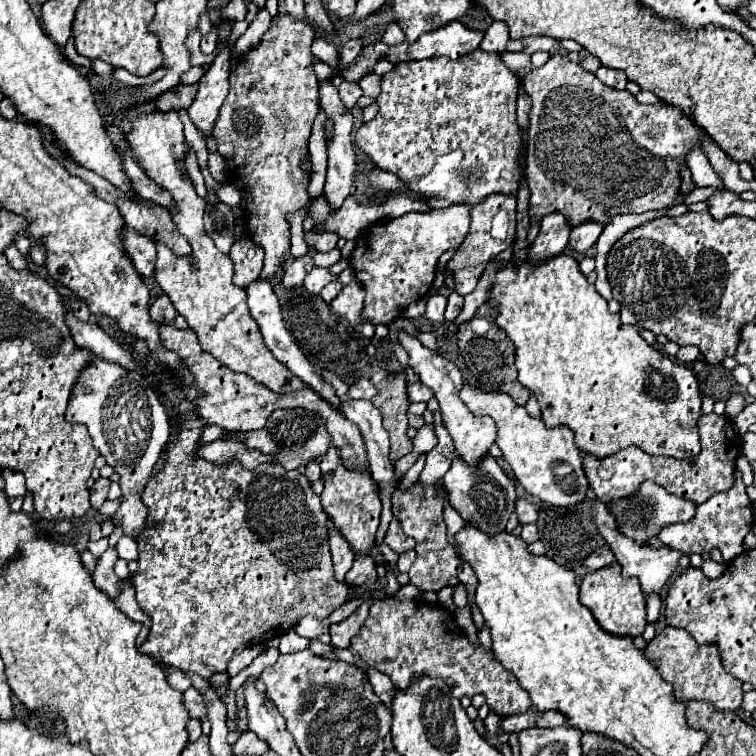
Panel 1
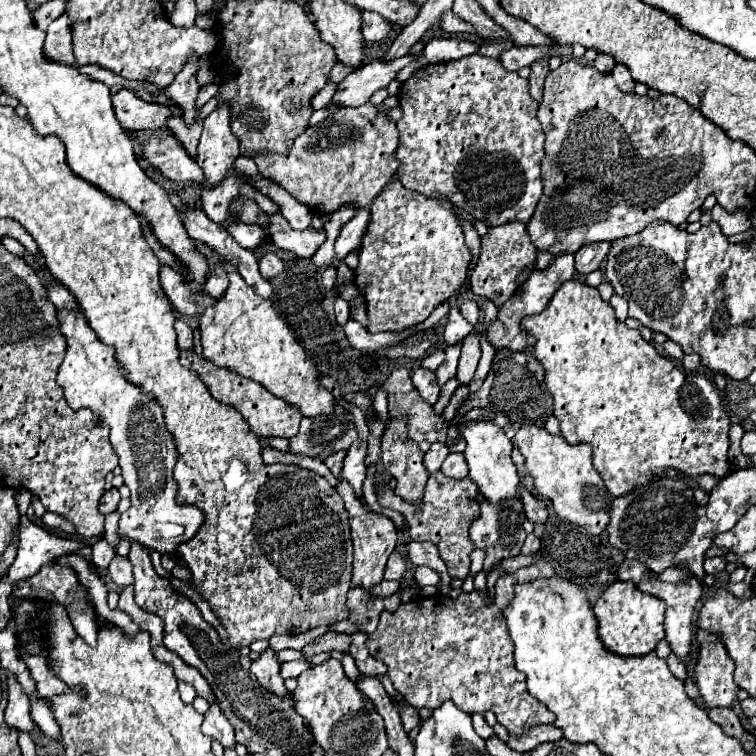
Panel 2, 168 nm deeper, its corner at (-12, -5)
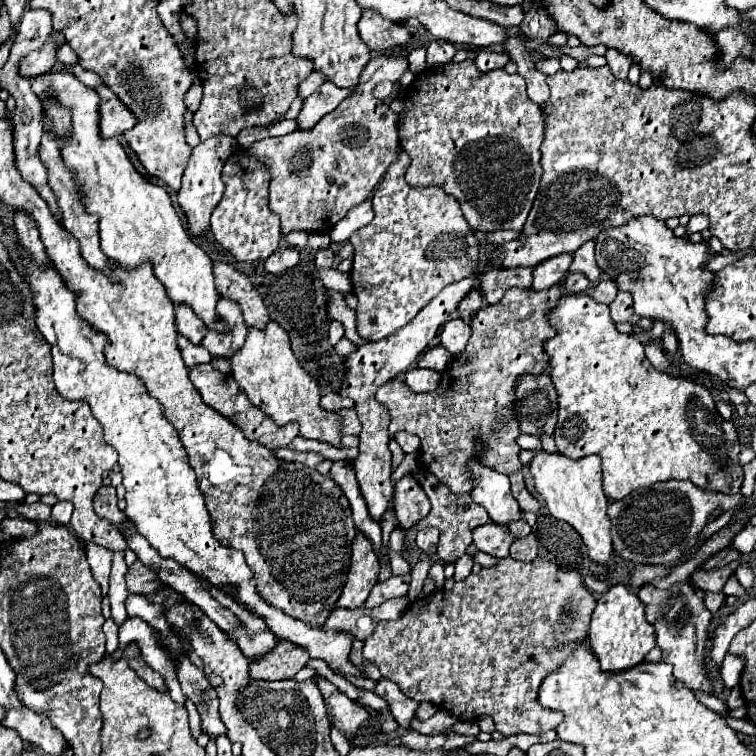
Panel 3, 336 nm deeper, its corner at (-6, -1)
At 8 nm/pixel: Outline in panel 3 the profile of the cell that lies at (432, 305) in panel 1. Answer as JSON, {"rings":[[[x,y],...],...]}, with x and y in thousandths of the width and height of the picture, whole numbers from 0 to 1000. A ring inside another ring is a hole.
{"rings":[[[598,421],[587,429],[585,439],[582,439],[582,455],[598,468],[606,471],[606,466],[611,466],[611,460],[616,458],[622,447],[622,431],[611,423],[611,421]]]}

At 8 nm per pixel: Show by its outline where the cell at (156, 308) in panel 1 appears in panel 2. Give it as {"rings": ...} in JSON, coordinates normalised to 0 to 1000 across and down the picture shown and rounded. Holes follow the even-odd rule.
{"rings":[[[241,421],[233,423],[233,442],[235,442],[235,460],[238,463],[257,463],[254,434]]]}

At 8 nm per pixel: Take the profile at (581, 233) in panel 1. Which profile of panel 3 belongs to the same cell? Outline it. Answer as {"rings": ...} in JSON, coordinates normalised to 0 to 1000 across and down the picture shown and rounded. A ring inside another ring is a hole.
{"rings":[[[778,317],[775,323],[770,323],[770,328],[765,328],[765,333],[759,333],[754,360],[770,360],[780,373],[794,370],[794,354],[786,344],[786,317]]]}

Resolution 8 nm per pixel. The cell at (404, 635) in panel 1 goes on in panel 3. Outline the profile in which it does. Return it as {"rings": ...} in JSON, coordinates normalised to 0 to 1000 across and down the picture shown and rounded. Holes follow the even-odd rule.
{"rings":[[[664,738],[653,751],[638,751],[635,759],[622,759],[616,767],[603,770],[598,780],[577,780],[574,786],[566,786],[556,794],[548,794],[537,810],[526,817],[526,820],[505,820],[495,839],[481,849],[481,870],[487,876],[492,876],[495,881],[503,884],[505,894],[513,899],[521,899],[529,913],[550,926],[550,929],[571,929],[574,934],[579,934],[582,939],[590,939],[595,944],[601,944],[608,952],[630,952],[638,944],[646,944],[653,950],[656,966],[664,974],[677,974],[677,971],[720,971],[725,966],[738,963],[738,958],[743,955],[743,942],[733,942],[733,939],[722,939],[712,931],[712,907],[717,902],[717,894],[722,894],[725,889],[730,889],[749,868],[751,868],[751,857],[759,847],[772,847],[778,841],[778,825],[780,825],[780,815],[783,807],[788,802],[786,788],[772,778],[770,765],[762,754],[743,754],[735,746],[730,746],[722,738],[709,738],[704,743],[688,743],[680,738]]]}

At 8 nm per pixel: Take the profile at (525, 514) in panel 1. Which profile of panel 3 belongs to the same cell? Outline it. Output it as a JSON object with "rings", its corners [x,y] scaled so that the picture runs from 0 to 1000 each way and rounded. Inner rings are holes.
{"rings":[[[733,376],[725,384],[714,384],[709,386],[706,381],[675,381],[669,384],[669,392],[651,405],[640,405],[638,410],[630,413],[630,418],[624,421],[624,444],[614,460],[614,466],[608,471],[603,471],[598,476],[595,484],[590,484],[590,489],[585,492],[585,505],[582,511],[569,520],[545,519],[536,505],[520,501],[511,508],[505,508],[497,519],[497,529],[505,532],[516,548],[516,574],[524,571],[542,571],[550,574],[558,582],[556,598],[553,598],[553,608],[556,616],[566,624],[571,624],[579,635],[585,635],[601,653],[614,653],[622,651],[624,638],[622,638],[622,624],[616,619],[616,608],[624,601],[627,593],[627,579],[632,577],[640,587],[643,587],[643,601],[638,606],[638,611],[643,616],[656,619],[659,624],[669,627],[677,638],[677,653],[683,656],[688,675],[690,677],[712,677],[714,667],[712,661],[696,648],[693,643],[693,632],[690,632],[690,614],[685,608],[685,598],[688,590],[683,587],[683,577],[688,574],[685,558],[677,548],[677,534],[680,534],[680,508],[685,503],[685,497],[690,495],[712,495],[725,484],[725,471],[720,471],[720,447],[733,444],[733,434],[725,429],[722,413],[728,407],[733,407],[733,402],[738,399],[738,394],[743,392],[743,378]]]}

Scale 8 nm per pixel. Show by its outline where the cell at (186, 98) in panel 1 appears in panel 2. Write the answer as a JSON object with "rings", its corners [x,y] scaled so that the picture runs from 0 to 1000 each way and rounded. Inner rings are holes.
{"rings":[[[159,119],[151,124],[151,148],[164,172],[206,172],[222,161],[225,153],[241,153],[233,140],[196,138],[185,132],[175,119]]]}

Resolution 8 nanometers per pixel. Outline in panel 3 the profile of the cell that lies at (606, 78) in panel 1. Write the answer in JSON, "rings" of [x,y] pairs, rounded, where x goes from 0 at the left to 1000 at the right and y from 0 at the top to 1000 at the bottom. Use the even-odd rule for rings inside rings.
{"rings":[[[804,63],[802,82],[804,82],[804,87],[807,87],[807,93],[810,93],[812,101],[817,101],[820,106],[828,106],[831,93],[833,93],[833,82],[836,82],[831,74],[825,74],[823,69],[817,69],[812,63]]]}

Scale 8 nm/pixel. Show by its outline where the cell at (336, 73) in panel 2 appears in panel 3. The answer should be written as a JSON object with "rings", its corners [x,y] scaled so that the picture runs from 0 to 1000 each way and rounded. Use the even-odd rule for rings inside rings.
{"rings":[[[413,95],[413,98],[397,111],[397,116],[394,116],[397,127],[399,127],[399,130],[407,130],[413,122],[421,119],[421,114],[423,114],[429,106],[431,106],[431,103],[426,101],[426,95]]]}

